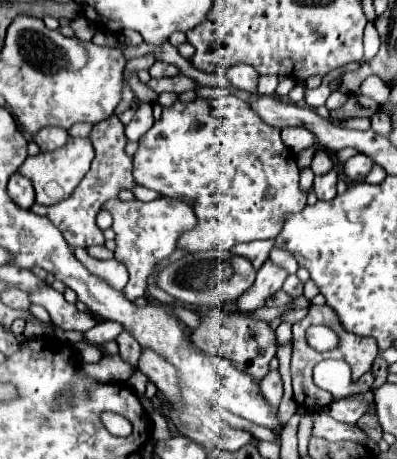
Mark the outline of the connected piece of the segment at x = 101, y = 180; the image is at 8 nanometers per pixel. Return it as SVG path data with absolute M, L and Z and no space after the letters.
M111 115L109 119L105 119L105 123L97 123L91 131L91 143L95 147L95 159L91 163L91 169L87 171L87 175L81 179L81 183L77 185L77 189L73 191L73 195L57 205L39 205L35 203L31 207L33 213L43 215L47 219L51 219L51 223L55 223L59 227L59 231L63 233L65 241L71 247L91 247L91 245L103 245L105 237L103 231L97 227L95 217L97 213L103 209L103 205L109 199L117 199L121 189L133 189L137 183L133 179L133 157L129 157L125 153L125 125L119 121L119 117Z

